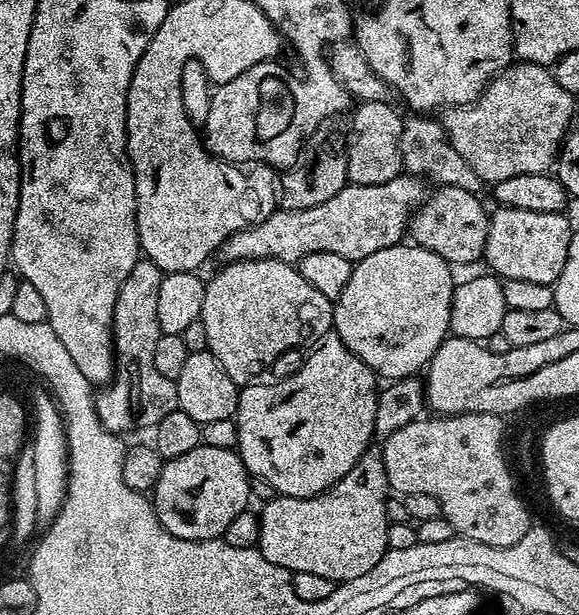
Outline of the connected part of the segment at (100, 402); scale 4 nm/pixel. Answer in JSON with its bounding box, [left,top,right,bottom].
[94,257,178,433]

